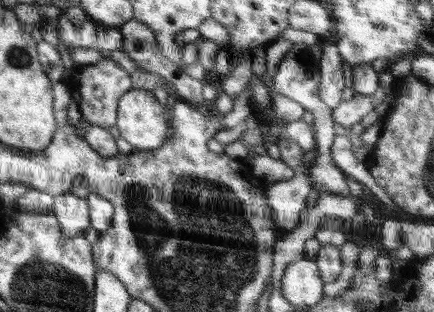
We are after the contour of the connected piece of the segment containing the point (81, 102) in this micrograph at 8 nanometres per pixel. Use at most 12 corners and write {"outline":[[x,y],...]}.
{"outline":[[112,59],[63,81],[87,123],[115,126],[132,78]]}

